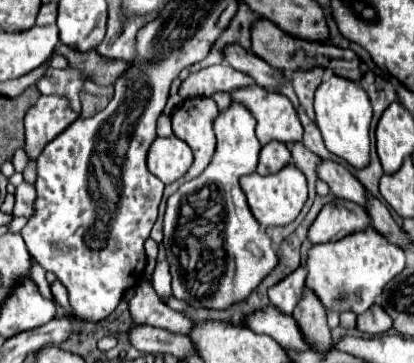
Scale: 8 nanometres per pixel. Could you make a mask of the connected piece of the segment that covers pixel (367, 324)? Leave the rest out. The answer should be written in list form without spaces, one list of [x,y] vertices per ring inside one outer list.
[[[378,304],[370,306],[370,310],[366,310],[364,314],[358,316],[358,330],[366,332],[366,334],[374,334],[376,336],[376,334],[388,332],[390,328],[392,328],[392,318]]]

